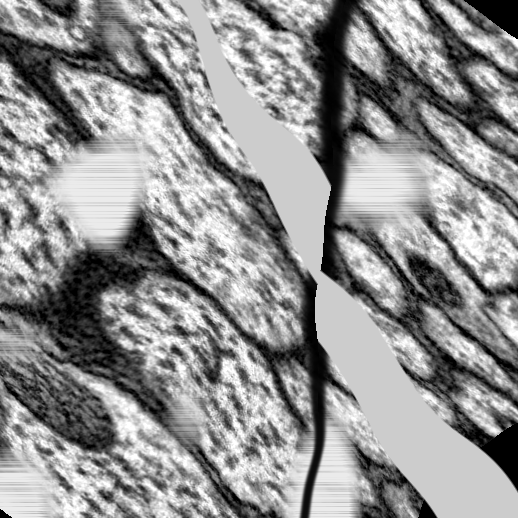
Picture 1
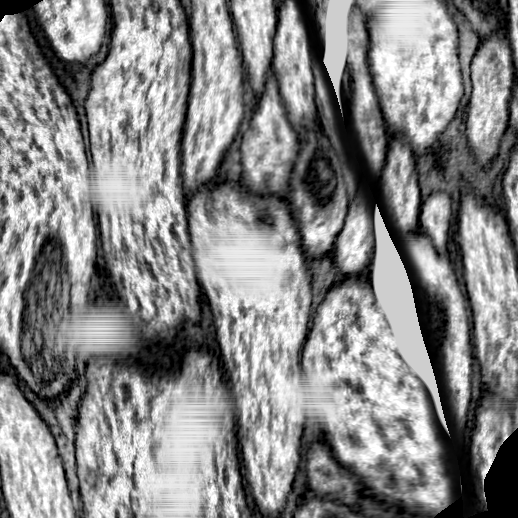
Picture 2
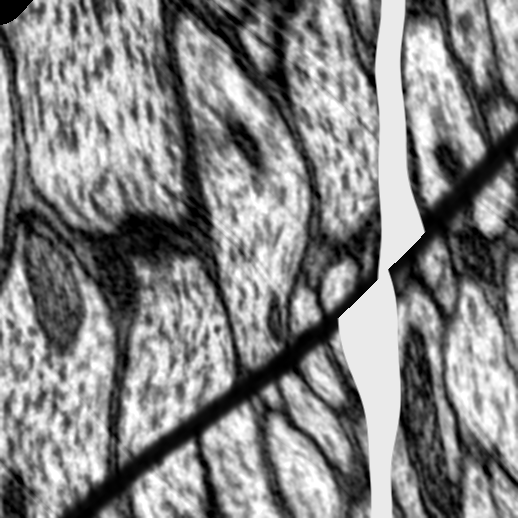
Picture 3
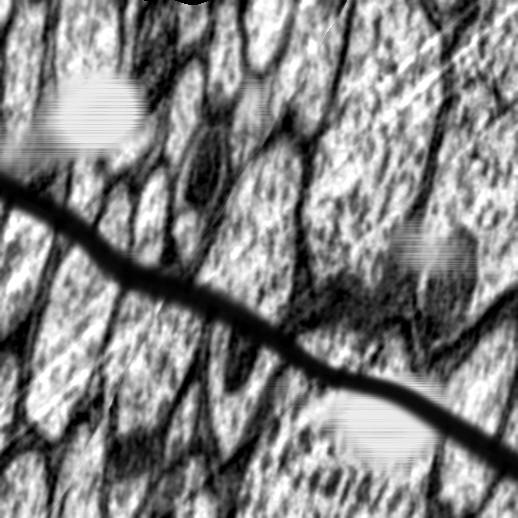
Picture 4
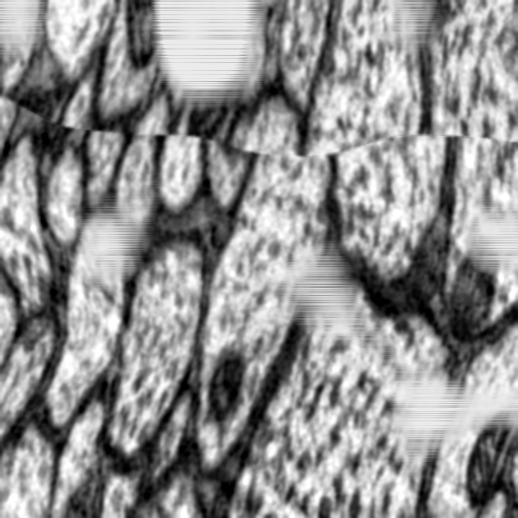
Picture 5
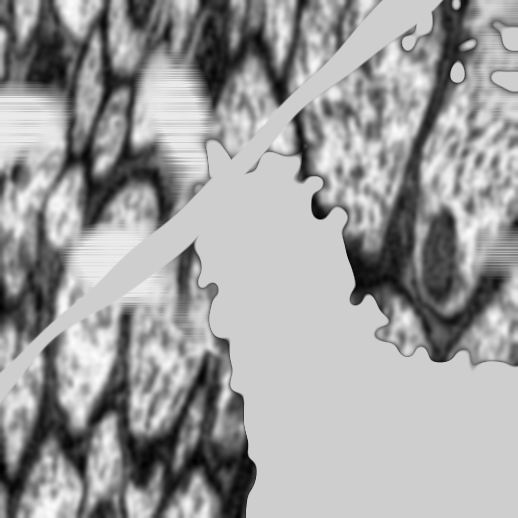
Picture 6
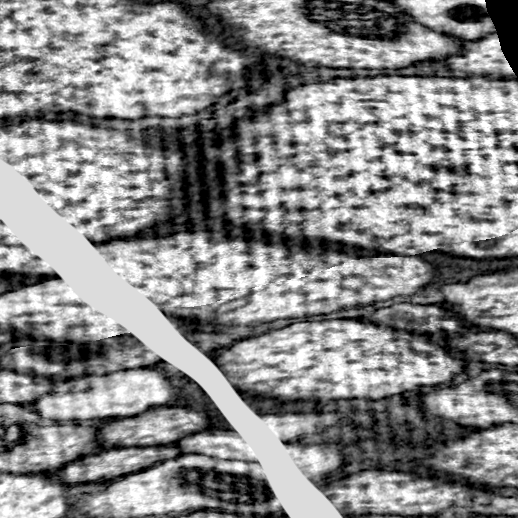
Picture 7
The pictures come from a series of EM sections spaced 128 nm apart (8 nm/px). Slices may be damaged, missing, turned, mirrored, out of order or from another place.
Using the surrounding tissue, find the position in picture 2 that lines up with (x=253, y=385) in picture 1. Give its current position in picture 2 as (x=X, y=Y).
(x=153, y=202)

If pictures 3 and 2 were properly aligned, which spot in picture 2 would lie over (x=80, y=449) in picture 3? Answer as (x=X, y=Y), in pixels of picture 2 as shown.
(x=60, y=134)

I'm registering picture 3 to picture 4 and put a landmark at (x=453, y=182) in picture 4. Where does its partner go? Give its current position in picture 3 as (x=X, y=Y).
(x=93, y=397)

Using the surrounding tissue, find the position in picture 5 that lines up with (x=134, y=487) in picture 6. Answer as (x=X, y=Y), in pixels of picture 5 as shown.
(x=109, y=465)

